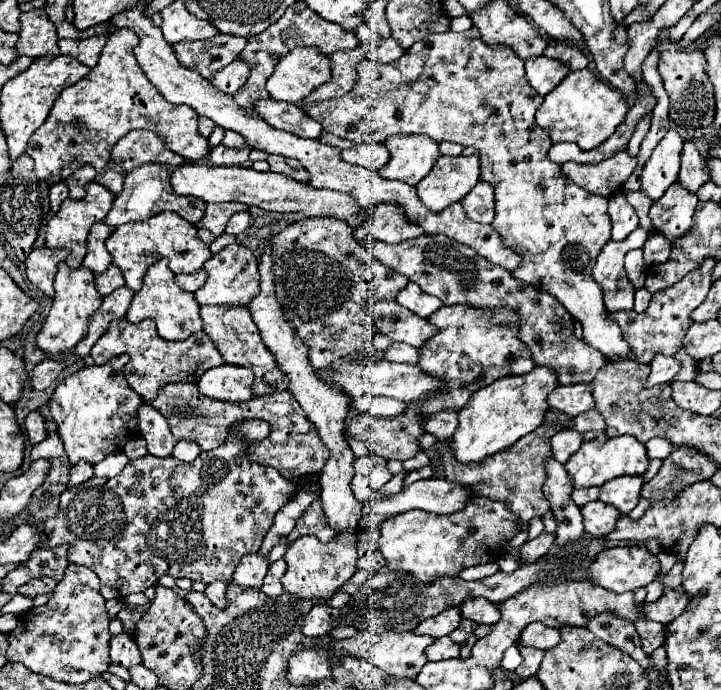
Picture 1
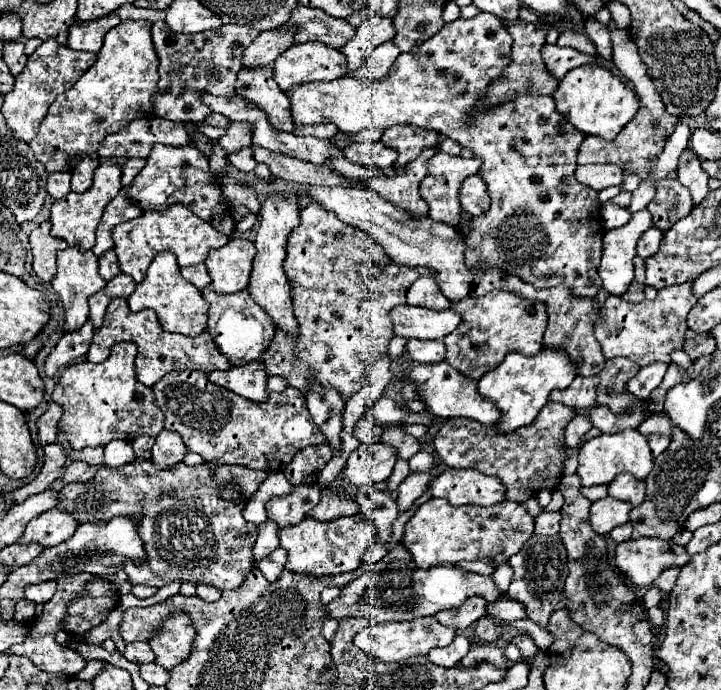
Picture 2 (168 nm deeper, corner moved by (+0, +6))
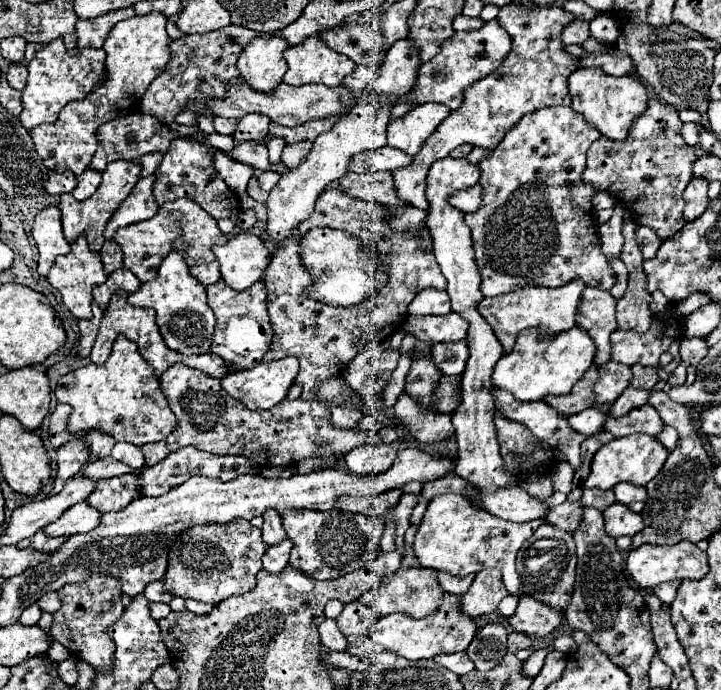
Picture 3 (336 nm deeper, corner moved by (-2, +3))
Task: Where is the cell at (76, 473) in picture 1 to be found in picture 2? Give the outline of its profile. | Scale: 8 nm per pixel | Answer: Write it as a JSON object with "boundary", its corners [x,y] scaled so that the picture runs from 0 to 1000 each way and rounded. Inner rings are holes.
{"boundary":[[[128,648],[128,651],[94,654],[94,662],[100,668],[119,668],[125,674],[141,674],[141,657],[144,657],[144,648]]]}

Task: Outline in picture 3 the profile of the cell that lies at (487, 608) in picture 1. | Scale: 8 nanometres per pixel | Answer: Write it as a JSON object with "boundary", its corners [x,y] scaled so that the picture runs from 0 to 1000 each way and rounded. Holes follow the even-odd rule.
{"boundary":[[[724,864],[716,887],[705,896],[710,913],[732,919],[732,922],[757,922],[763,919],[779,899],[777,884],[763,884],[763,878],[752,878],[752,872]]]}

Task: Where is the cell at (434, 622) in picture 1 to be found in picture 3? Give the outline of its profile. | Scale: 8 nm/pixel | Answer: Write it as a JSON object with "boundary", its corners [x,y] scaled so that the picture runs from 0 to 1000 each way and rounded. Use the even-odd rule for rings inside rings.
{"boundary":[[[669,826],[660,832],[652,855],[641,864],[638,887],[660,899],[680,890],[699,864],[705,864],[705,855],[696,849],[696,835],[691,826]]]}

